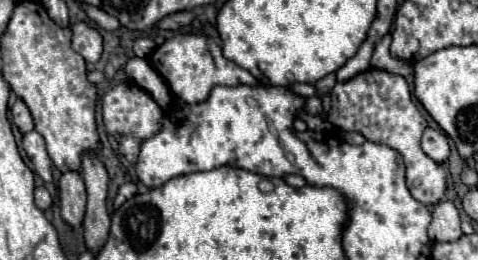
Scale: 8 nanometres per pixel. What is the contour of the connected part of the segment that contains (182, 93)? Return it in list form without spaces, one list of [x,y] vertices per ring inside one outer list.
[[[175,34],[173,38],[165,40],[165,44],[149,54],[149,64],[165,78],[171,92],[187,104],[205,100],[209,96],[209,90],[217,84],[255,84],[255,78],[247,70],[239,68],[235,62],[227,60],[217,44],[213,44],[207,36],[197,34]]]

